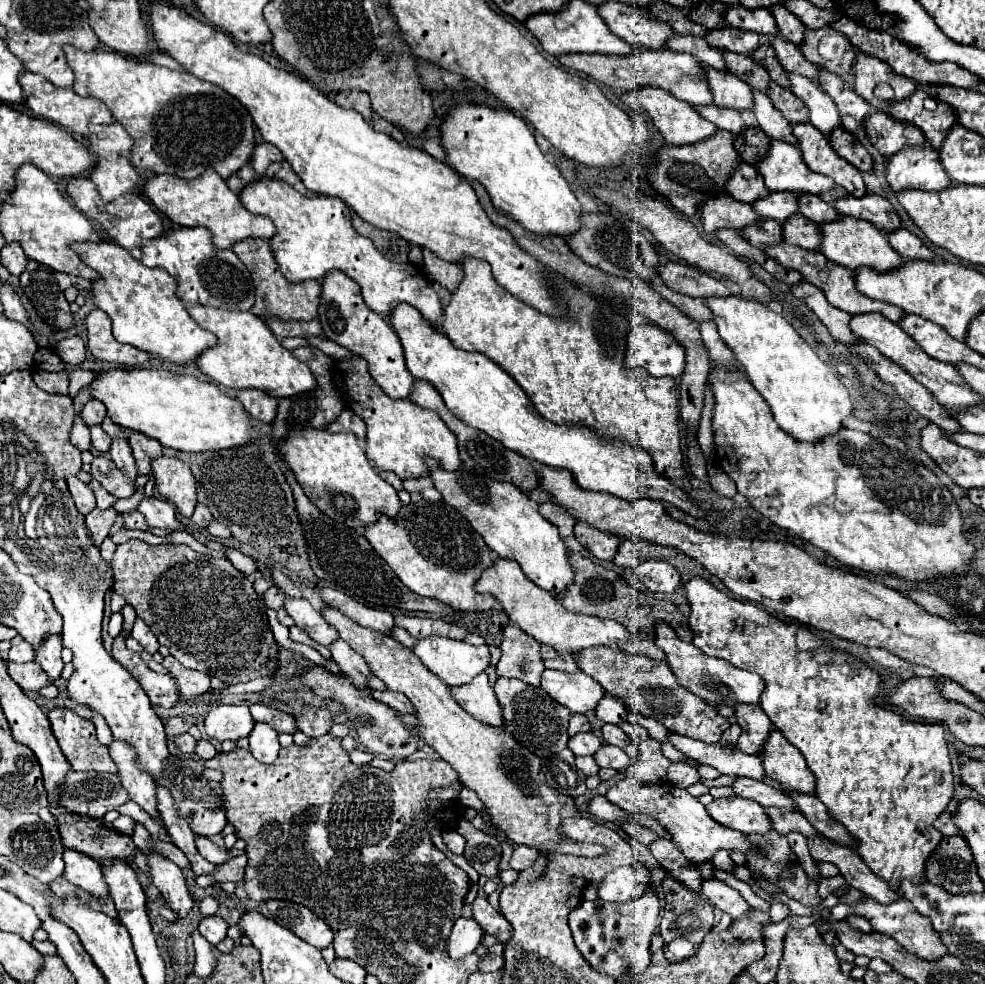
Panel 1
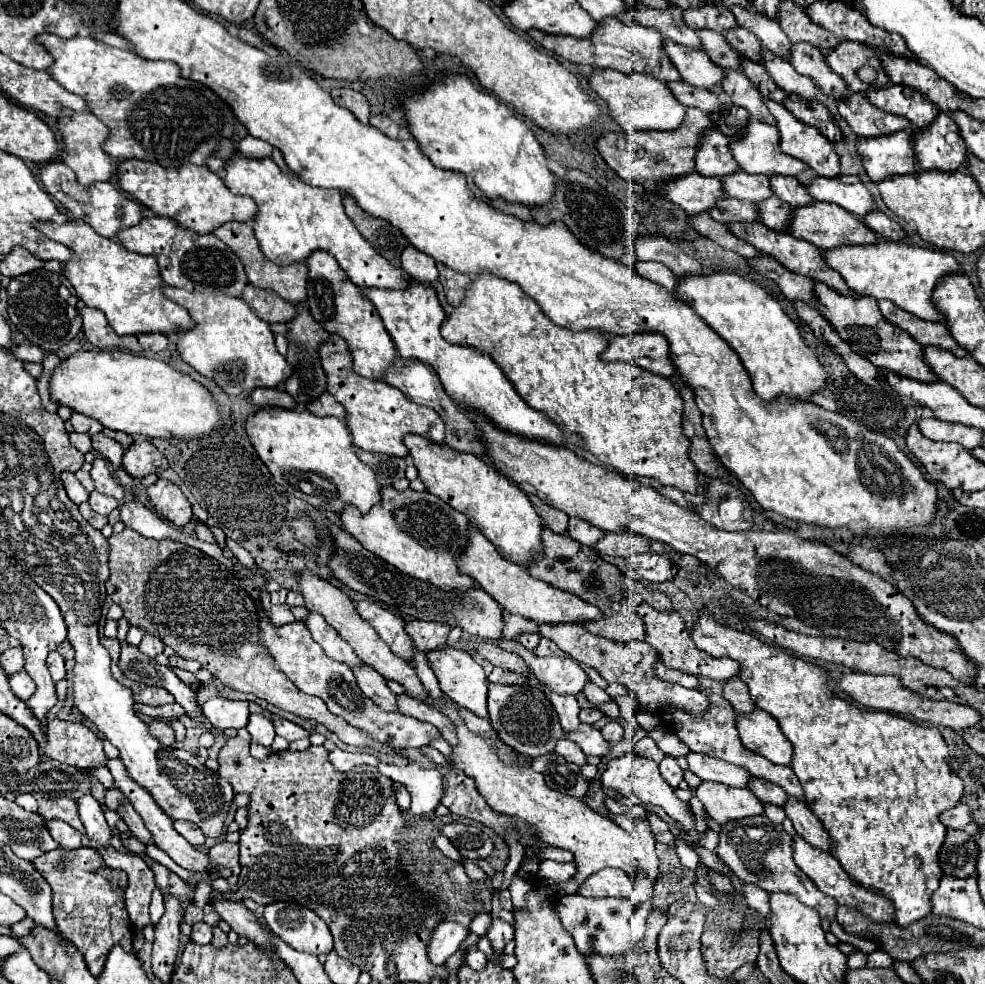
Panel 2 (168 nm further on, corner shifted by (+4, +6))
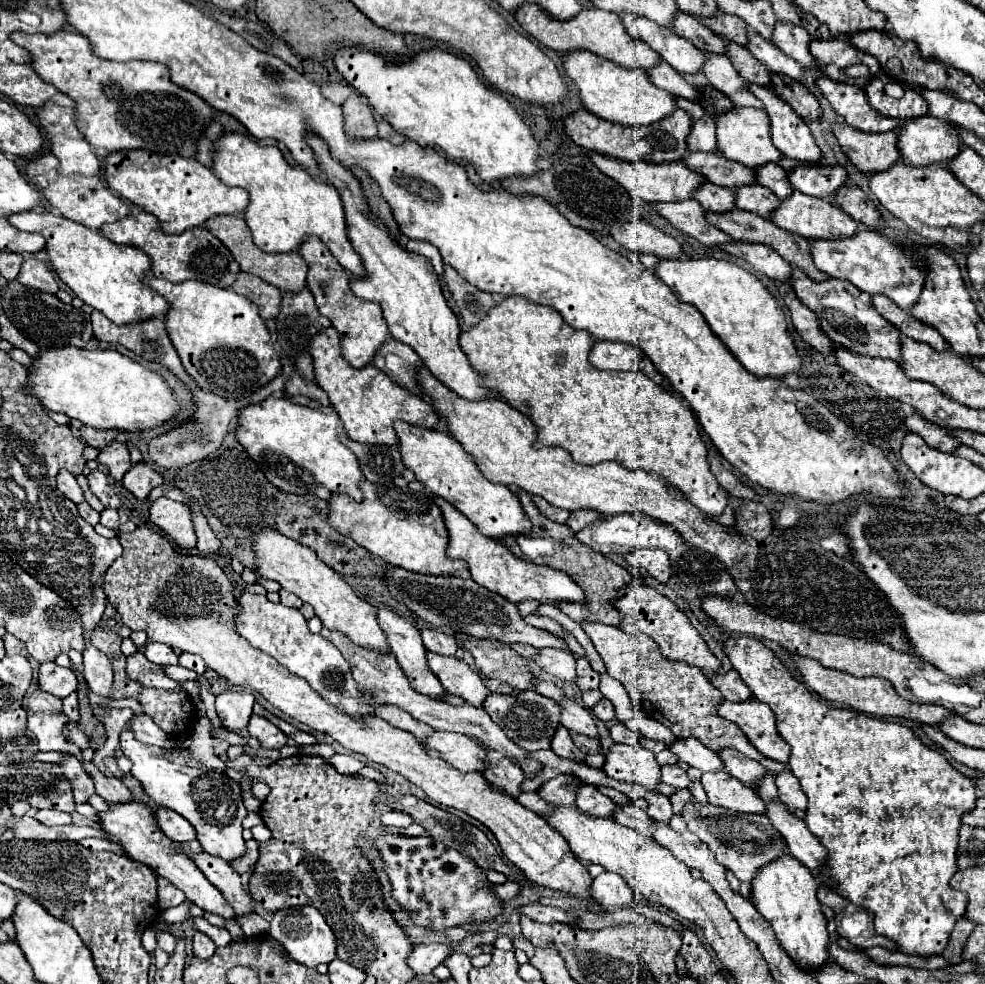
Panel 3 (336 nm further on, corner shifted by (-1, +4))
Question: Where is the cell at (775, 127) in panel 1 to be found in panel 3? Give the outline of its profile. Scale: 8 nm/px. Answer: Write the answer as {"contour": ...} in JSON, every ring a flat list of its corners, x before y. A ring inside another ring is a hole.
{"contour":[[705,53,705,63,701,67,701,73,709,79,709,83,717,91,725,93,735,105,761,109,761,101,753,97,753,93,749,93,747,89,747,83,741,81,741,77,737,77,737,71,733,69,727,55]]}

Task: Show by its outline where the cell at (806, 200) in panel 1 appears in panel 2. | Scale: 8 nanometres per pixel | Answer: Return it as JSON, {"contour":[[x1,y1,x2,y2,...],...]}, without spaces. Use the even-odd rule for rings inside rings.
{"contour":[[774,175,772,179,772,189,776,191,776,197,784,199,786,203,790,203,794,209,796,207,806,207,810,203,814,203,814,199,810,197,810,193,806,191,804,185,800,185,800,181,796,177,784,177,784,175]]}

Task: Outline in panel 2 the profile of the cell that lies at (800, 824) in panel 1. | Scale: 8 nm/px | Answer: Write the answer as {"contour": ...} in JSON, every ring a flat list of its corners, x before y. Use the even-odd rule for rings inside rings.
{"contour":[[756,777,752,779,752,793,762,803,772,803,772,805,778,805,778,807,784,807,786,801,788,801,788,795,780,787,776,787,776,785,772,785,764,779,756,779]]}

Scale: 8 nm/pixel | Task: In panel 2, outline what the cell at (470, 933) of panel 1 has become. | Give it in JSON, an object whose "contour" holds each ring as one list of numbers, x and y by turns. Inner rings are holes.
{"contour":[[442,921,436,931,432,933,432,939,428,943,428,957,434,965,446,963,448,957,452,957,464,943,468,935,468,929,458,921]]}

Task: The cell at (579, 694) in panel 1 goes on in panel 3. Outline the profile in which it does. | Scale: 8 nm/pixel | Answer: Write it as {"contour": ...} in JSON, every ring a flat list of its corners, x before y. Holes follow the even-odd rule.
{"contour":[[539,649,531,657,543,671,551,673,561,681,575,681,575,657,561,649]]}

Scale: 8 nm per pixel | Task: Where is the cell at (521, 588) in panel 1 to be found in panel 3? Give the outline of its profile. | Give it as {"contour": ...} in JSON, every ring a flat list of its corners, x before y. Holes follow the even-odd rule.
{"contour":[[433,497,437,505,441,505,441,515,445,519,447,535,449,535,449,545,447,545,447,557,453,559,463,559,471,571,471,579,483,585,489,591,501,593,505,599,519,603,525,599,535,599,539,603,555,603,555,601,575,601,583,603,585,595,581,587,567,575,551,567,541,567,529,561,523,561,515,557,505,545,501,545,495,539,485,537,463,513,459,513,451,503,447,503,441,497]]}

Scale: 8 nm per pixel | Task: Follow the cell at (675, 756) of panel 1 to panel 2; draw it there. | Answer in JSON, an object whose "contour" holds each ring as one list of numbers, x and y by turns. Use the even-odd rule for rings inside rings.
{"contour":[[641,711,636,715,636,720,639,724,639,726,644,729,646,732,651,731,653,728,655,728,659,722,660,718,653,713,647,712,647,711]]}

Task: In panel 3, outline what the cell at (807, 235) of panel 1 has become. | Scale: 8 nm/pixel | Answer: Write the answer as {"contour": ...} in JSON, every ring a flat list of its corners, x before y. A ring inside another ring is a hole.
{"contour":[[753,183,753,185,743,185,735,191,735,205,739,209,757,213,761,217,769,217,769,213,773,209,777,209,781,201,775,197,773,191,769,191,767,187]]}

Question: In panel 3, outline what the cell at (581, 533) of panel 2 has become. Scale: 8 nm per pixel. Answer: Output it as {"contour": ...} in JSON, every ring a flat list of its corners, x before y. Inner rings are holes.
{"contour":[[579,509,579,511,573,511,567,525,573,529,573,531,579,531,587,525,593,525,597,519,601,517,601,513,597,513,595,509]]}

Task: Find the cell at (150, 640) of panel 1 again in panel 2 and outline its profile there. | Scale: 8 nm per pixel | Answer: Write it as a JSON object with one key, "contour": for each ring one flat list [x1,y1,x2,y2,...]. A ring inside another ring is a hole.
{"contour":[[146,633,146,635,142,637,142,641,140,641,138,649,140,649,144,655,148,655,148,657,156,657,158,653,162,653,162,649,164,649,164,643,162,643,162,641,160,641,156,635,150,635,150,633]]}

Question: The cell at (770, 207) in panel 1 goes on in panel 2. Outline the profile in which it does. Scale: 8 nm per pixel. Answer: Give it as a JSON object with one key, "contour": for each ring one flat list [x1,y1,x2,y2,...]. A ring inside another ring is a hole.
{"contour":[[738,169,732,175,726,175,722,179,724,189,728,197,734,199,746,199,752,203,760,203,764,199,772,197,772,187,770,187,770,177,766,175,748,175,746,171]]}

